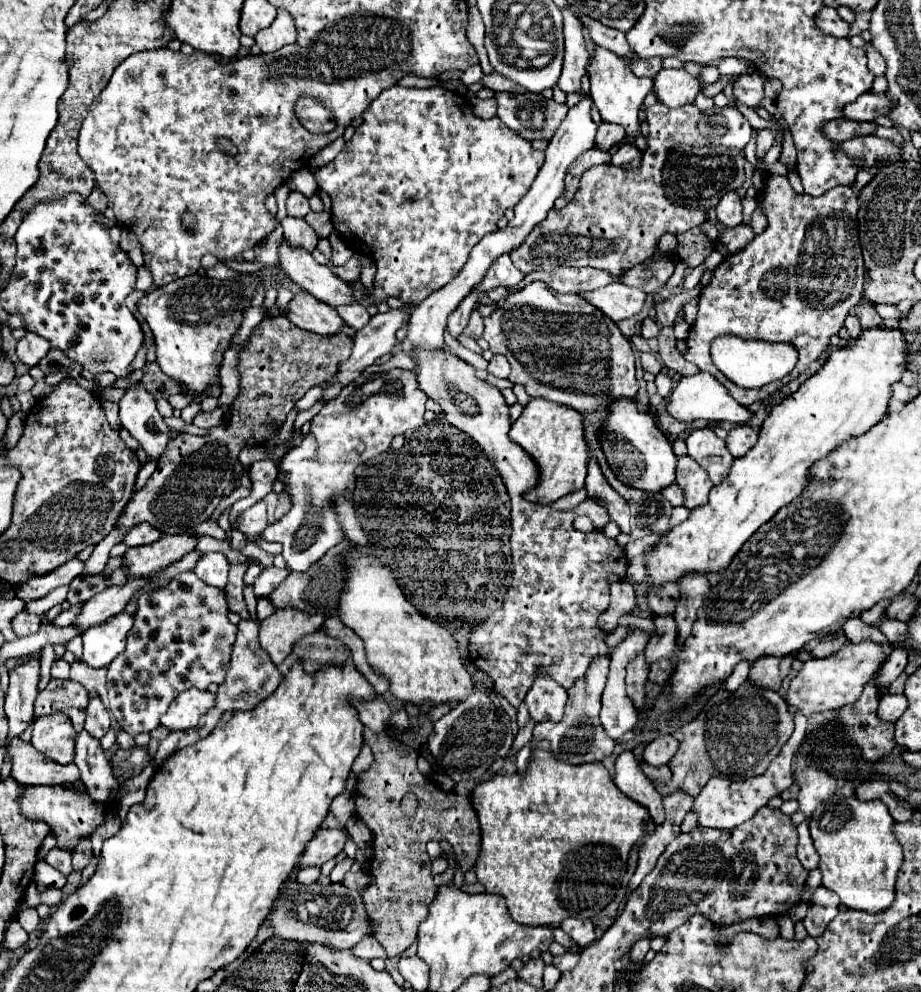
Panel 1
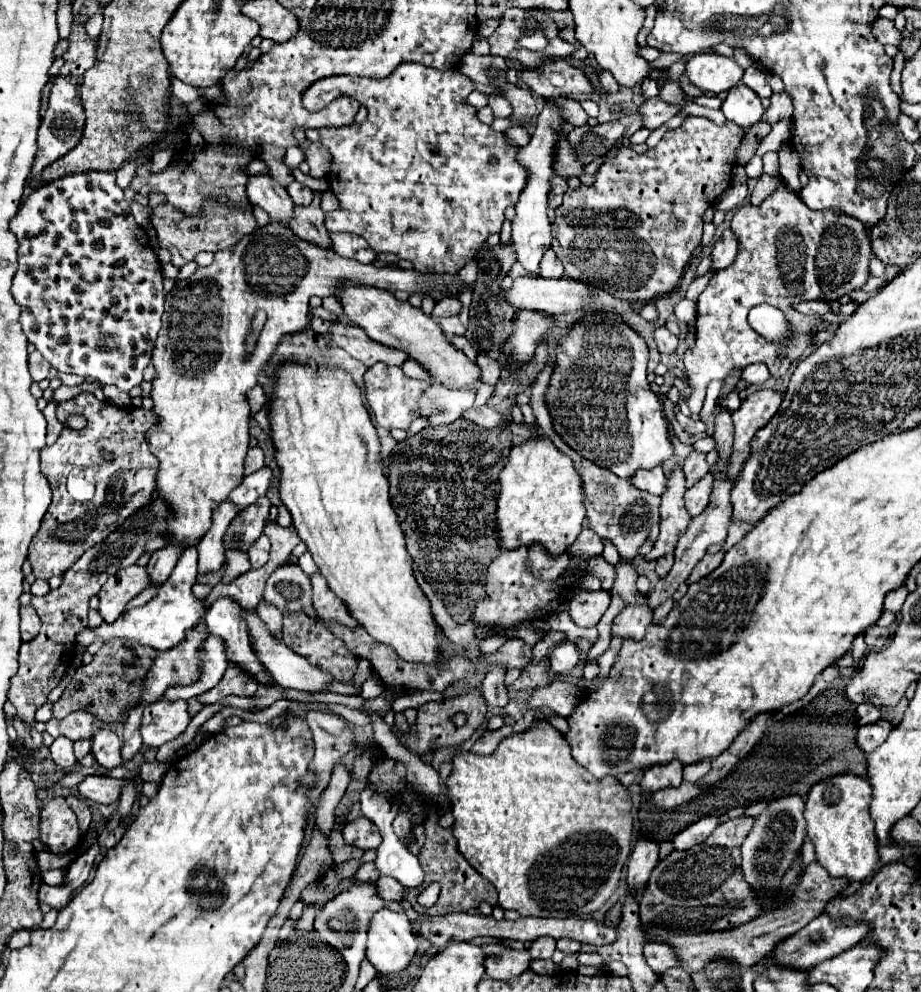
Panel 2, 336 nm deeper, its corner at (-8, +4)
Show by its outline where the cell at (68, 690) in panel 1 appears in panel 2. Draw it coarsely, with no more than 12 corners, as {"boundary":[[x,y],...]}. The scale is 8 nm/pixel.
{"boundary":[[75,711],[65,719],[51,719],[51,737],[71,741],[93,737],[93,717]]}

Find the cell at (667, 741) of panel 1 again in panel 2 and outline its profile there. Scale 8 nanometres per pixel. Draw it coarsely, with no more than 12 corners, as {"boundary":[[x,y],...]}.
{"boundary":[[657,765],[645,771],[641,795],[679,787],[683,765]]}

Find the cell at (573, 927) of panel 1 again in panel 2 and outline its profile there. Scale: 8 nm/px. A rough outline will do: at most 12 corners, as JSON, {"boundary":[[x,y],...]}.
{"boundary":[[645,943],[645,959],[657,975],[679,965],[673,949]]}

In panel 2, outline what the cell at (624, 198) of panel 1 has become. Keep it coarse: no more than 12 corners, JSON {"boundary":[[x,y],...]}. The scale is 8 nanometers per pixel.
{"boundary":[[687,117],[567,191],[565,275],[673,291],[743,129]]}

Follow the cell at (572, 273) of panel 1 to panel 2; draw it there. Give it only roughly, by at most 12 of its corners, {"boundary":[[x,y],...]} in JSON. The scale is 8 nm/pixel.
{"boundary":[[553,249],[545,251],[539,267],[543,277],[563,277],[563,265]]}

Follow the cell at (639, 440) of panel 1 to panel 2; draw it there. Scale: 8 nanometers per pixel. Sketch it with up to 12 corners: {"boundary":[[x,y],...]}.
{"boundary":[[619,315],[557,339],[545,393],[581,457],[631,479],[673,455],[647,343]]}

